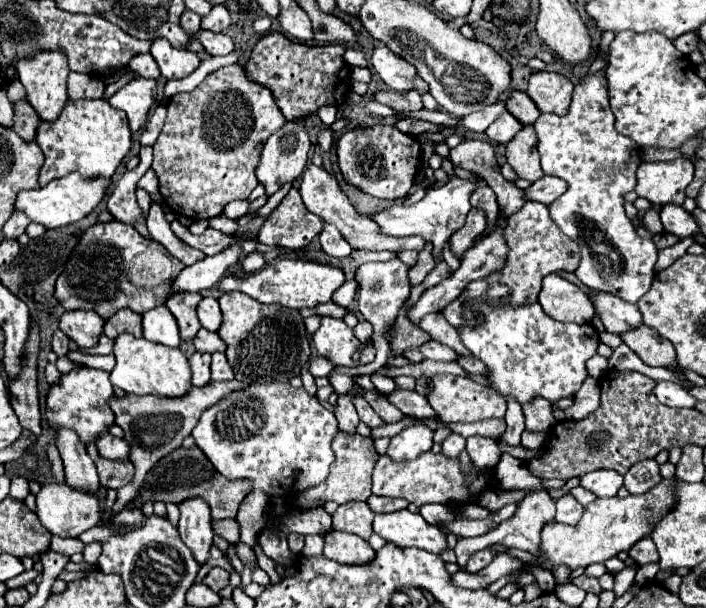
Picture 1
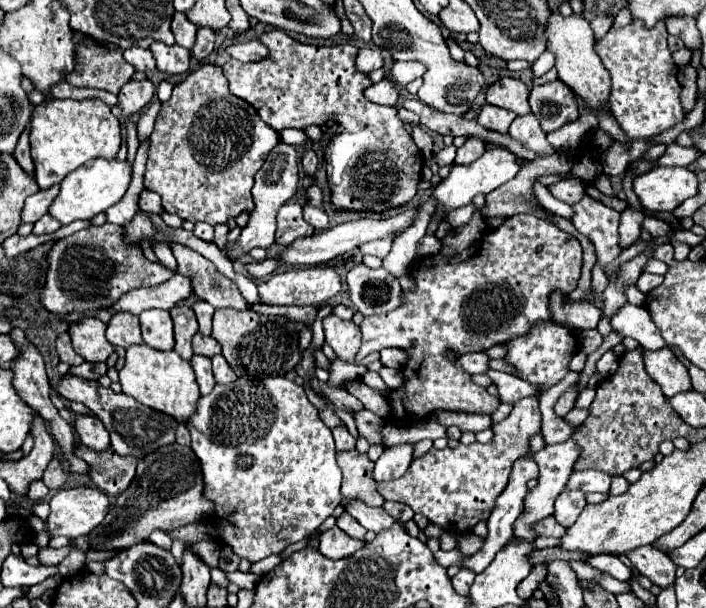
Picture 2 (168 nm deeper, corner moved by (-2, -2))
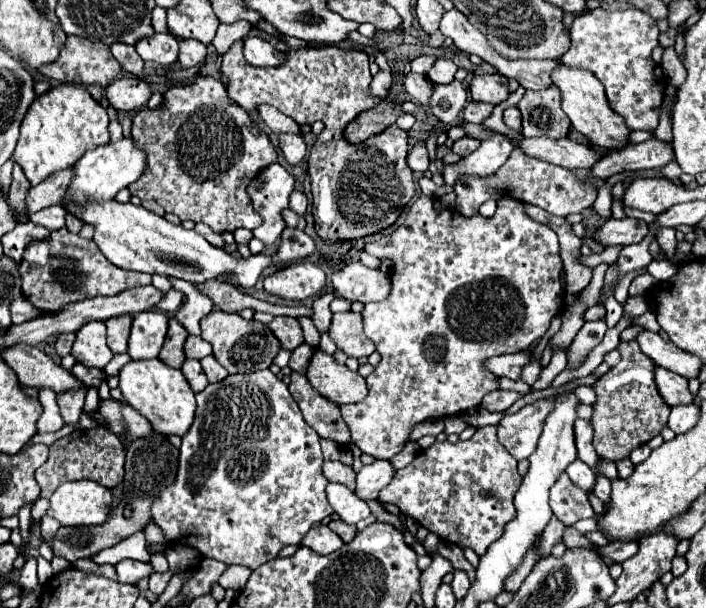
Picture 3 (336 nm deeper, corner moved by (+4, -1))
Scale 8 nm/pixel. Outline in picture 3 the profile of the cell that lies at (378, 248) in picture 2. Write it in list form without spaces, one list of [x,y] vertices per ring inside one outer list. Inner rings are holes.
[[[419,195],[409,211],[405,221],[391,233],[391,235],[377,235],[375,239],[365,243],[365,251],[371,255],[377,255],[379,259],[387,257],[391,259],[393,265],[393,289],[389,293],[389,297],[381,303],[369,303],[365,305],[361,317],[363,317],[363,327],[365,327],[365,335],[375,343],[377,351],[381,353],[381,363],[375,367],[375,371],[367,377],[367,389],[369,395],[365,397],[365,401],[355,403],[355,405],[341,405],[341,415],[343,421],[347,423],[347,427],[351,429],[351,439],[357,443],[357,447],[363,453],[369,453],[375,459],[391,459],[393,455],[397,455],[403,445],[409,439],[409,433],[413,429],[415,423],[425,421],[425,419],[443,419],[449,415],[459,415],[467,409],[479,407],[481,399],[497,389],[497,379],[493,373],[483,369],[483,359],[493,357],[493,355],[503,355],[503,353],[515,353],[521,351],[525,347],[529,347],[531,343],[539,341],[549,325],[551,319],[563,309],[565,303],[565,289],[563,289],[563,281],[561,281],[561,257],[559,257],[559,237],[553,229],[549,229],[547,225],[535,223],[531,217],[525,215],[525,211],[521,209],[519,201],[515,199],[499,199],[497,201],[497,213],[493,217],[481,217],[481,215],[473,215],[469,219],[465,219],[463,215],[459,215],[455,209],[443,209],[441,213],[437,213],[433,209],[433,201],[427,195]]]

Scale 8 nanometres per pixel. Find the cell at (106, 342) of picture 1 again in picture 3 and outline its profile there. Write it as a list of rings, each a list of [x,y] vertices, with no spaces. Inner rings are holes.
[[[127,353],[123,354],[114,354],[111,361],[106,365],[104,368],[104,372],[107,376],[116,376],[119,374],[119,371],[121,368],[128,363],[130,360],[130,357]]]

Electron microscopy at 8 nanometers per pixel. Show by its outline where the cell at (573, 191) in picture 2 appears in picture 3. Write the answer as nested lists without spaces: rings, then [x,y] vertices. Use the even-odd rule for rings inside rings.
[[[651,137],[645,143],[637,143],[637,145],[627,145],[621,151],[613,151],[605,157],[601,157],[601,161],[597,161],[591,169],[587,179],[589,181],[603,181],[609,179],[615,173],[625,173],[625,171],[639,171],[639,169],[655,169],[655,167],[663,167],[665,163],[669,163],[673,159],[673,147]]]

